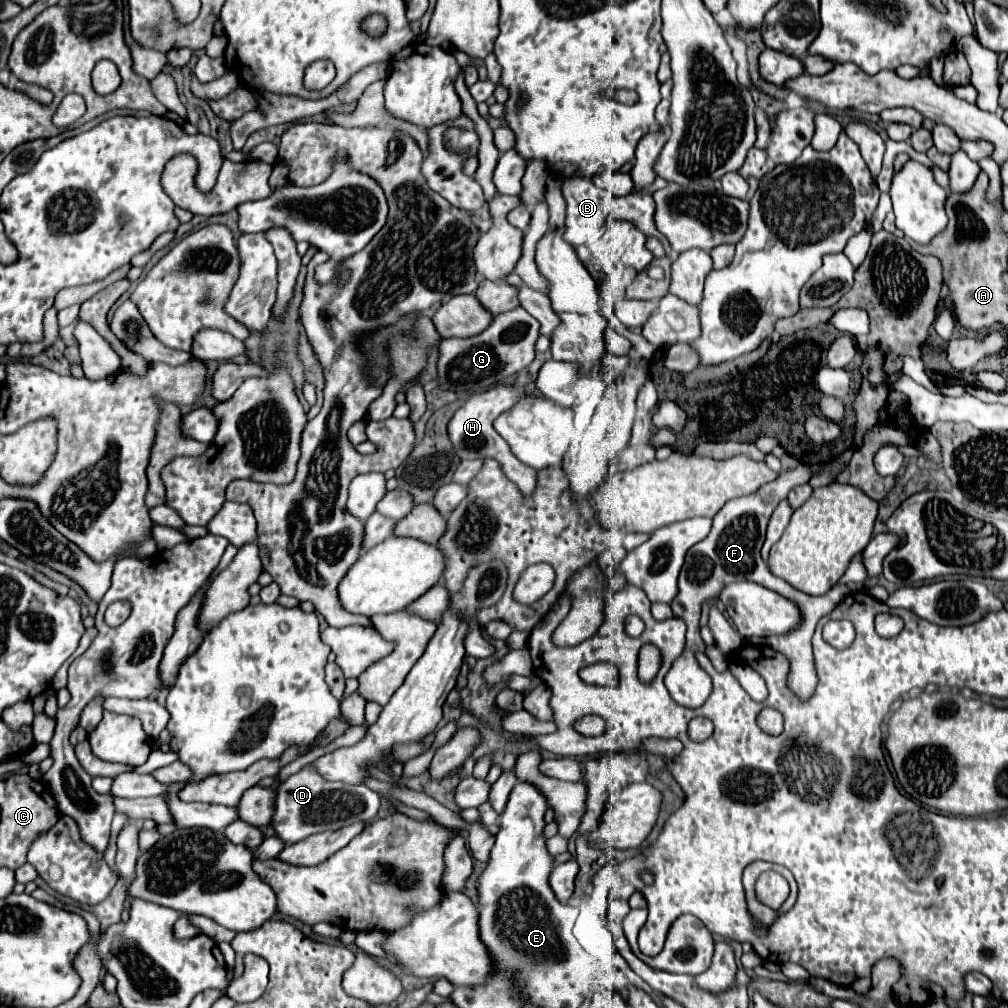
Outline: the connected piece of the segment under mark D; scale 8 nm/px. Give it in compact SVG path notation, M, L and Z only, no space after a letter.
M305 765L303 769L299 769L295 775L291 775L285 781L279 781L279 775L277 775L271 789L275 791L275 813L271 819L271 827L275 835L281 841L285 841L285 845L297 843L321 831L337 831L357 821L367 823L369 819L377 815L377 809L381 803L379 795L371 791L369 787L329 783L327 779L319 775L319 771L313 765Z

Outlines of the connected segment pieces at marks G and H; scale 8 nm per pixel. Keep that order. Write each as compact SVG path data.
M523 307L493 317L491 325L467 339L443 339L439 343L437 381L443 391L467 391L475 387L491 387L525 369L535 357L535 341L539 337L539 321Z
M495 387L495 389L489 389L485 393L479 393L479 395L471 395L465 405L461 405L451 421L447 423L447 435L449 435L449 441L453 443L453 449L455 449L455 455L459 459L479 459L479 457L495 457L505 475L521 489L523 495L531 495L531 491L535 489L535 481L537 481L537 471L531 469L529 465L523 465L509 449L509 445L505 443L505 439L493 429L493 421L497 415L501 415L503 411L511 409L519 397L525 395L525 389L521 387Z

